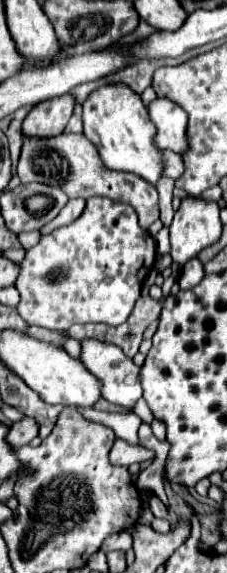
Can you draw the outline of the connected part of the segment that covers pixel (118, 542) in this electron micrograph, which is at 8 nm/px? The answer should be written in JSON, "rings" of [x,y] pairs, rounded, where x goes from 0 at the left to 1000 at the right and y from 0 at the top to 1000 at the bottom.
{"rings":[[[533,927],[524,934],[489,934],[471,948],[454,948],[445,962],[498,962],[498,958],[577,958],[577,934],[568,927]]]}

